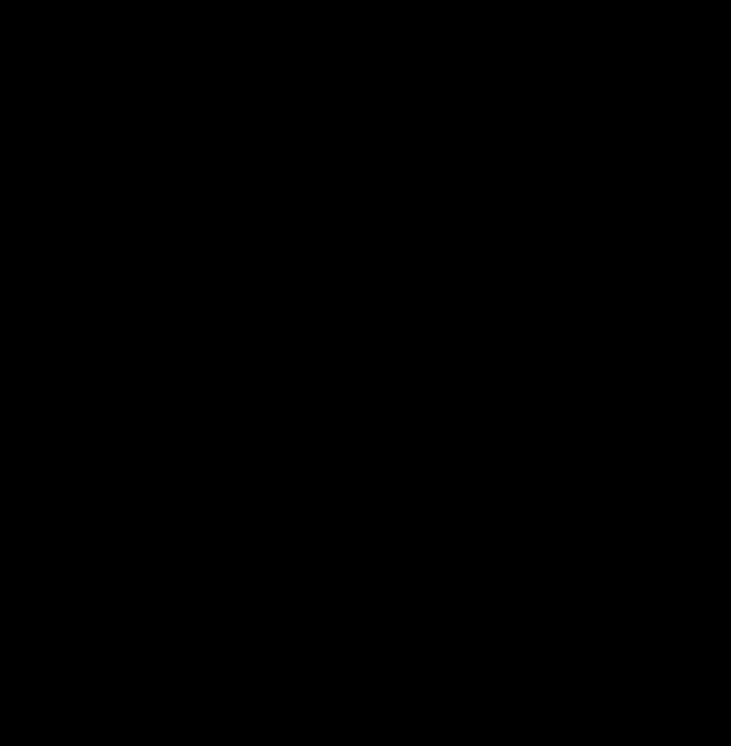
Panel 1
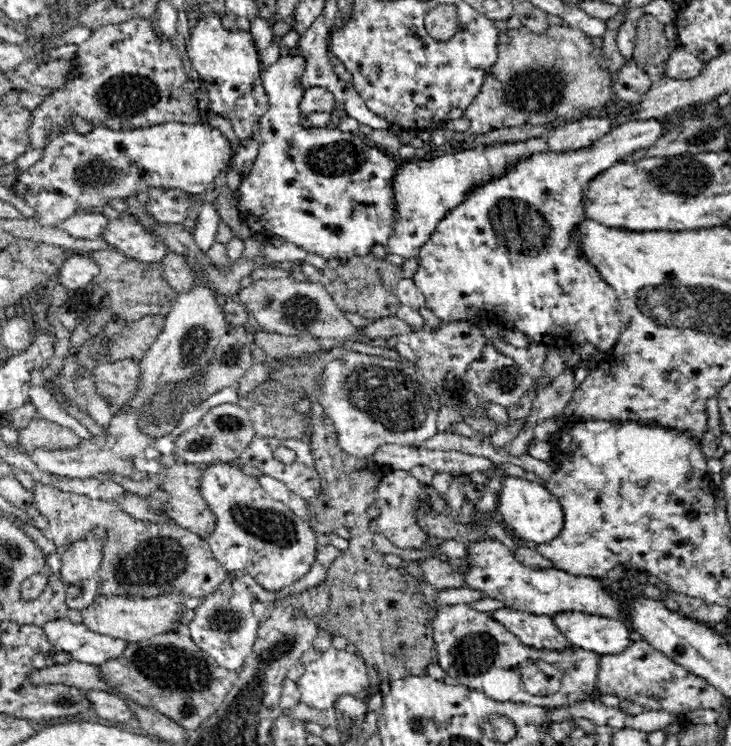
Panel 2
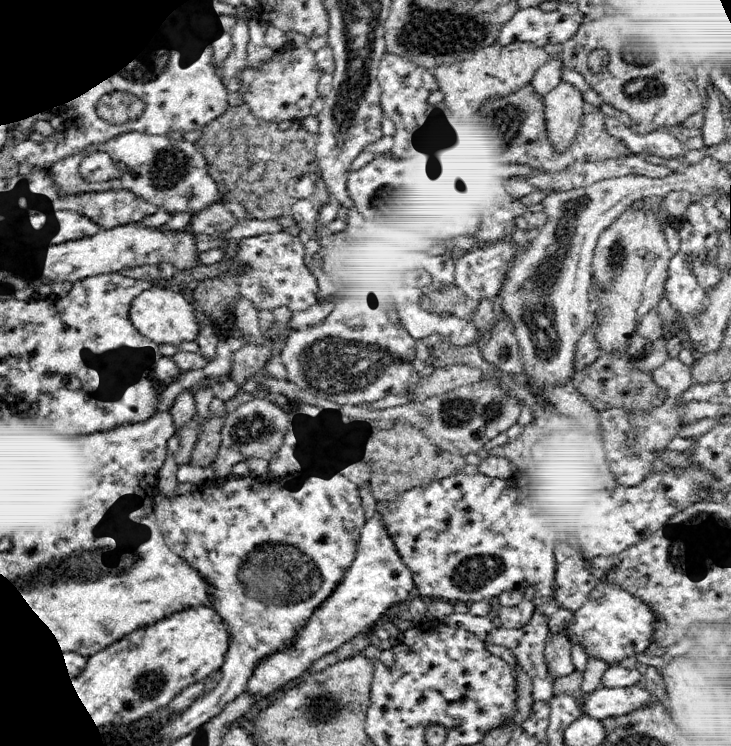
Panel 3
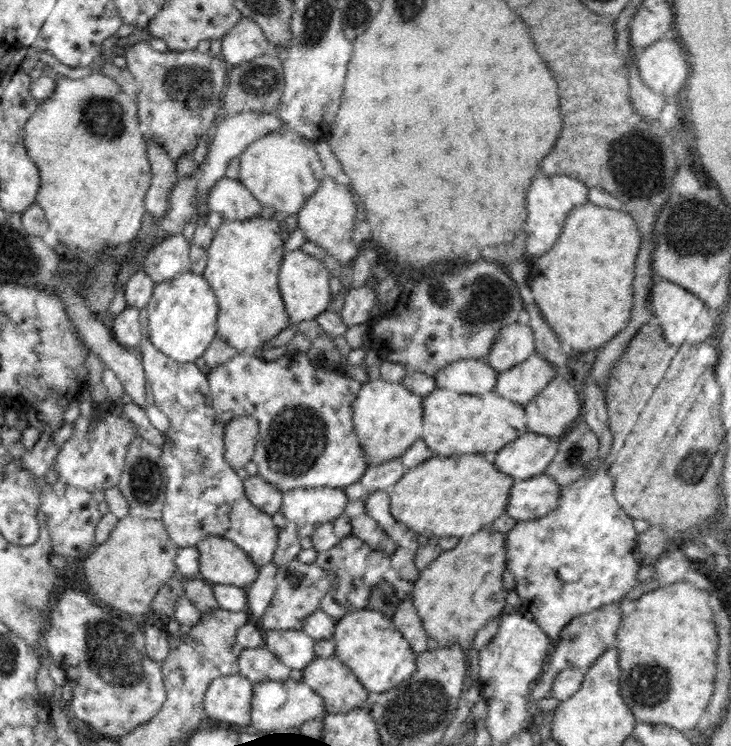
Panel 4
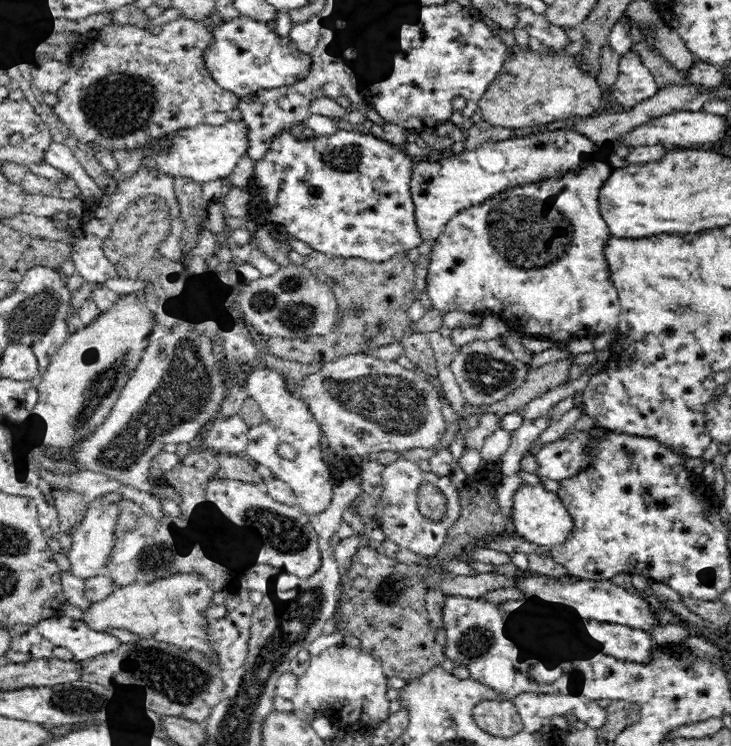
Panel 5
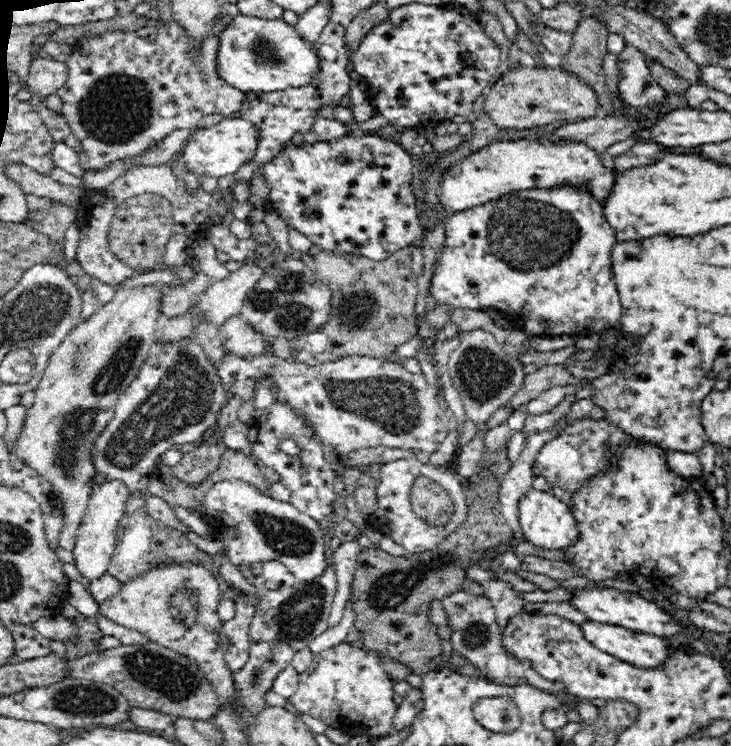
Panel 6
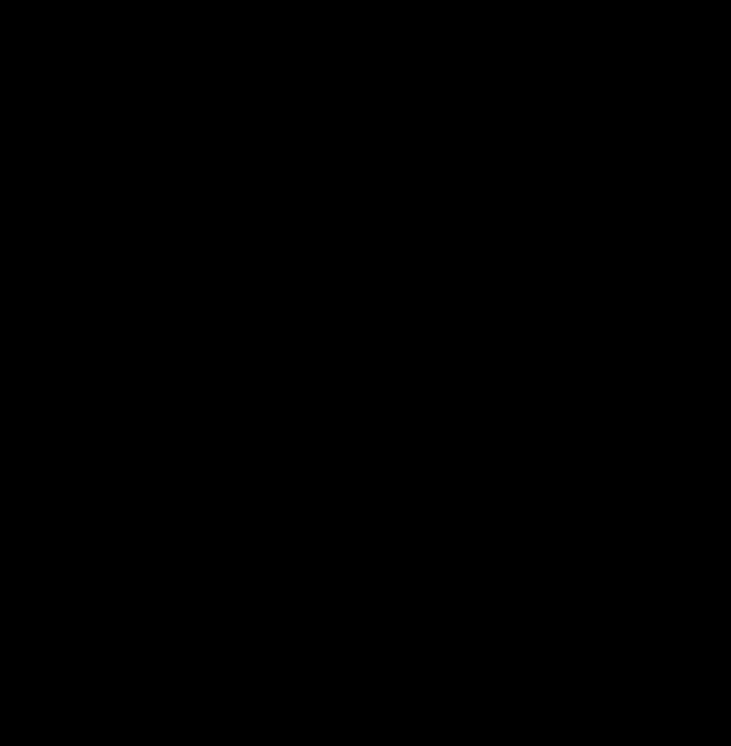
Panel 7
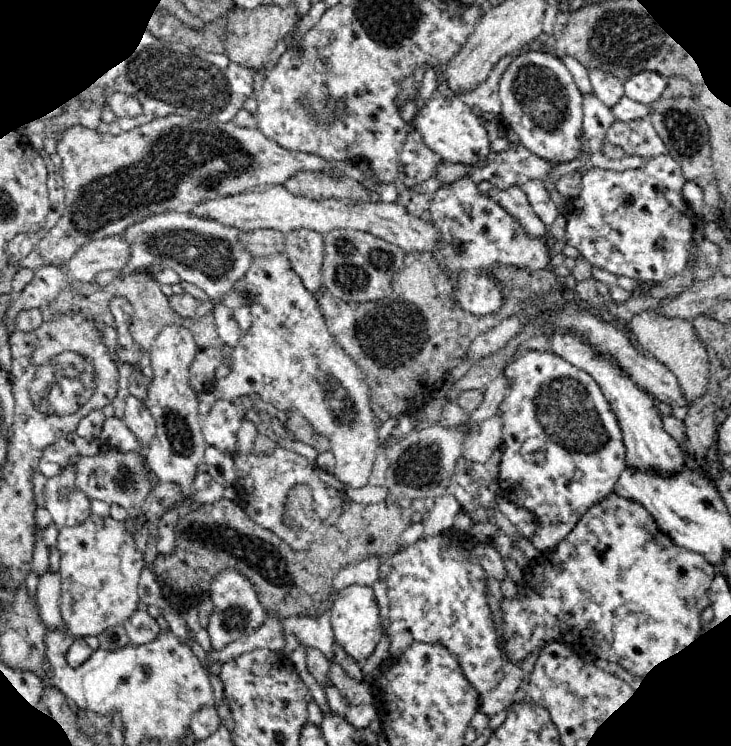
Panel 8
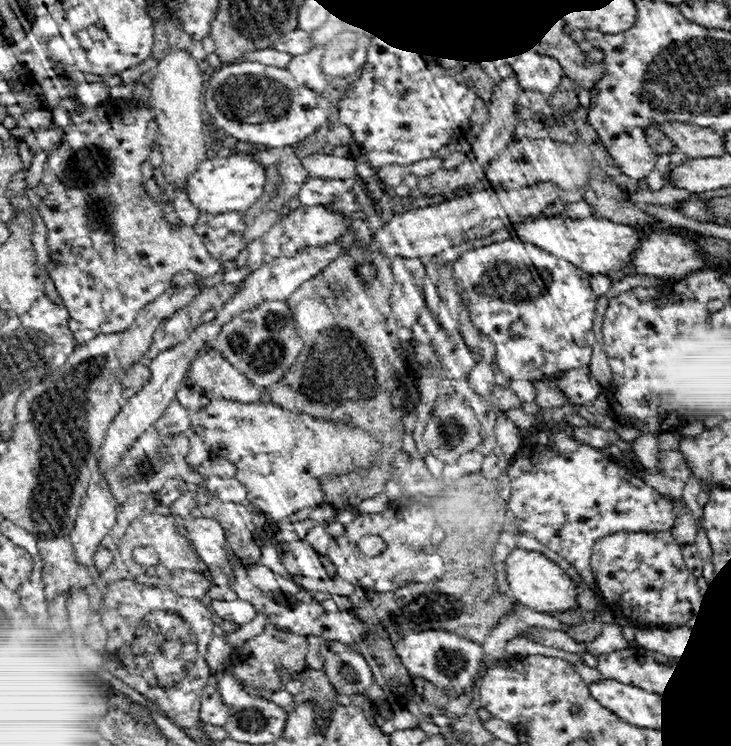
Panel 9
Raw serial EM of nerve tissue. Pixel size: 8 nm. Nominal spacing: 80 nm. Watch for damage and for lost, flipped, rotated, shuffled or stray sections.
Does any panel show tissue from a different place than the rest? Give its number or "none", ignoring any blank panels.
4

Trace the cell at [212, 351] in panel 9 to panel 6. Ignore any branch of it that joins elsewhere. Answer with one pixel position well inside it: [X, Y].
[240, 339]

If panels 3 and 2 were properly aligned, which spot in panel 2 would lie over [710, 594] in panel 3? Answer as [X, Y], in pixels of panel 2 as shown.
[133, 50]

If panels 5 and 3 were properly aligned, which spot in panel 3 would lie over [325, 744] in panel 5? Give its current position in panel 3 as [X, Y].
[271, 23]

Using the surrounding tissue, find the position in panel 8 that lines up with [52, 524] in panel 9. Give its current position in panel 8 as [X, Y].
[89, 218]

